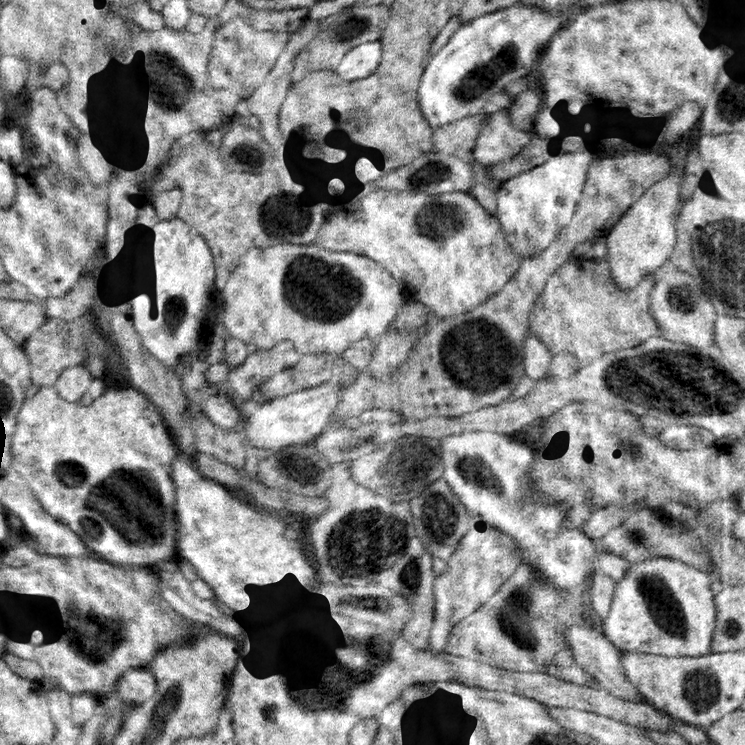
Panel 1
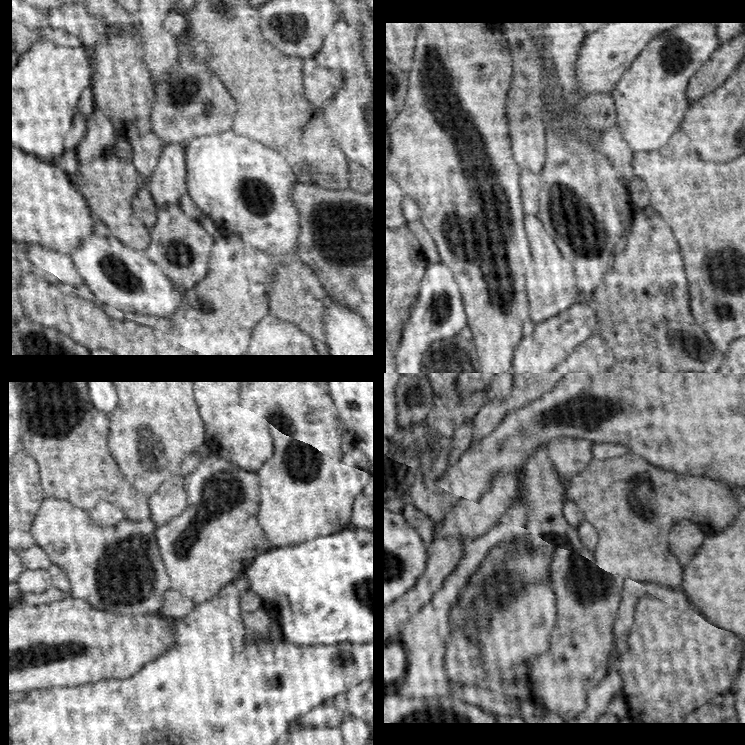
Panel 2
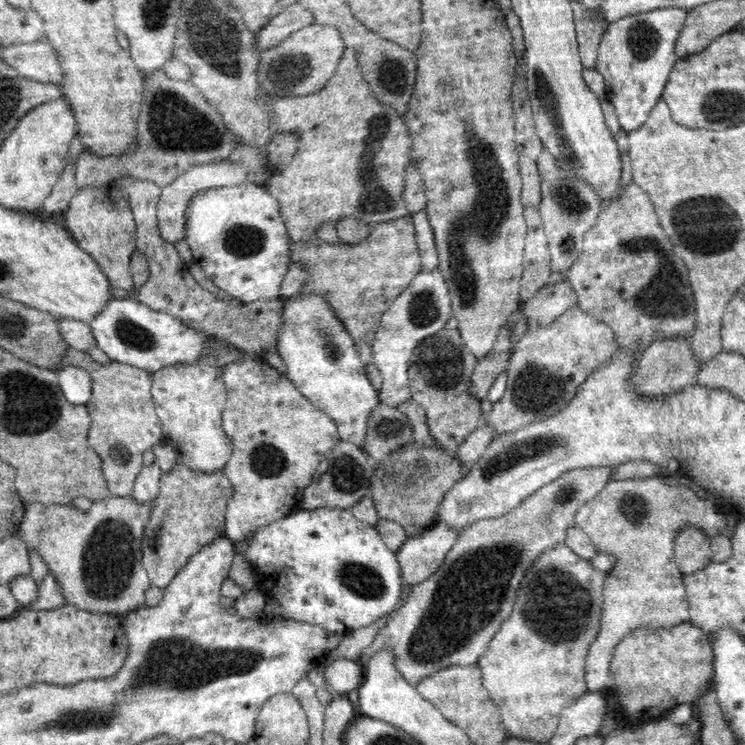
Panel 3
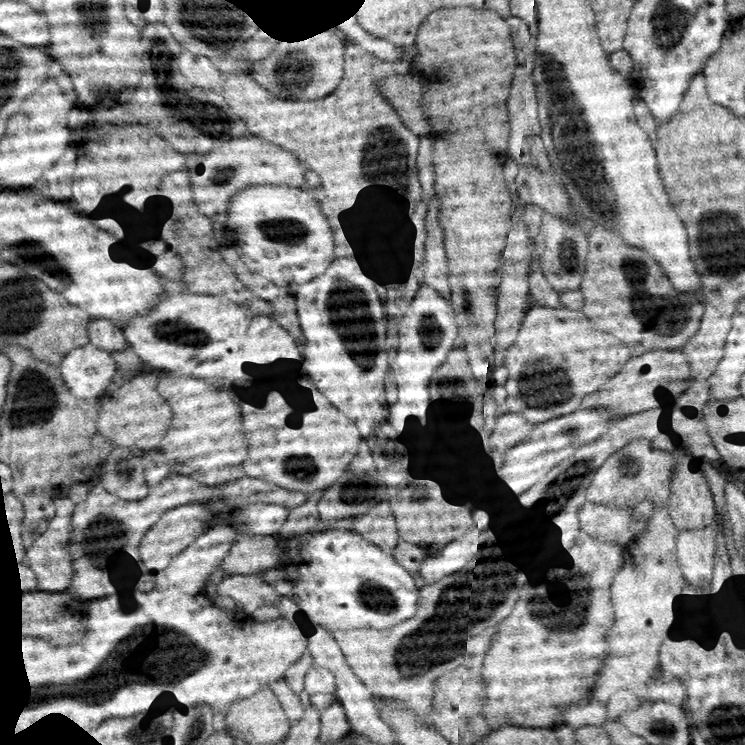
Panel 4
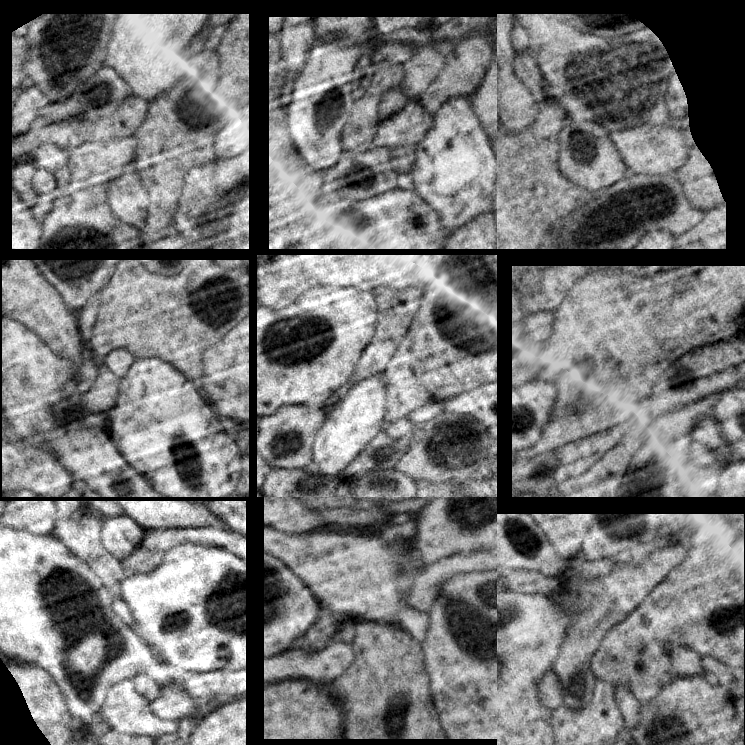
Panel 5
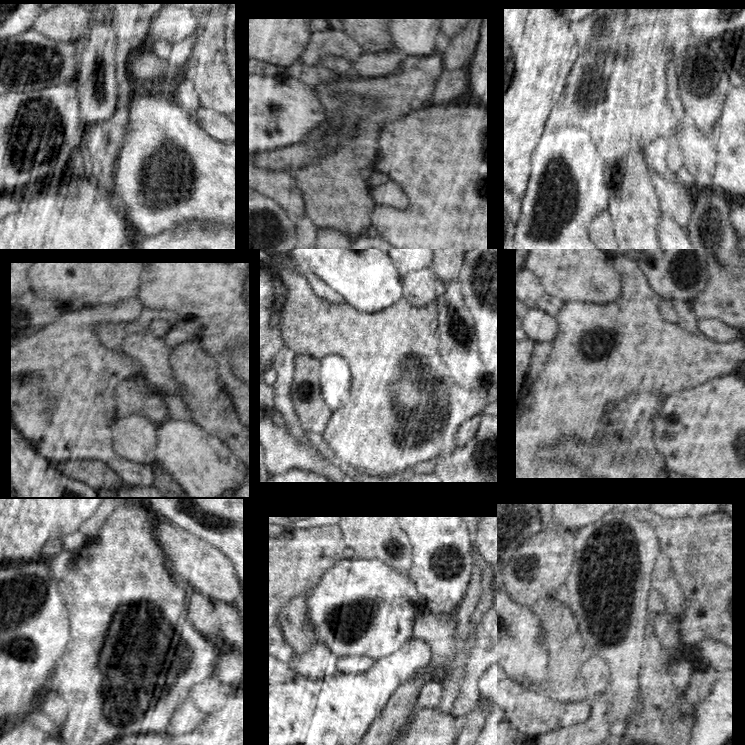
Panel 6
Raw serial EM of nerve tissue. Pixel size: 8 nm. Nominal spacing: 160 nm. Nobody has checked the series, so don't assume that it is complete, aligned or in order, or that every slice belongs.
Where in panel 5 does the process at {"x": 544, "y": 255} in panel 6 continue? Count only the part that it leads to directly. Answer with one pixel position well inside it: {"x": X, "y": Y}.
{"x": 127, "y": 200}

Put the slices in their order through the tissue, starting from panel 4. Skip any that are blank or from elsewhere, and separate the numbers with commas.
4, 3, 2, 5, 1, 6

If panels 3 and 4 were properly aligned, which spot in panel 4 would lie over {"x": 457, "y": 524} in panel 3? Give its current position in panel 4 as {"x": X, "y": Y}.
{"x": 468, "y": 548}

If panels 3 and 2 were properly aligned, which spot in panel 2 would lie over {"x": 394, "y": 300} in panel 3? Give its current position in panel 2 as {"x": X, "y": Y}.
{"x": 407, "y": 309}

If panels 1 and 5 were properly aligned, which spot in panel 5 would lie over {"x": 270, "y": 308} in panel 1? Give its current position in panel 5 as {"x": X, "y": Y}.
{"x": 263, "y": 387}

